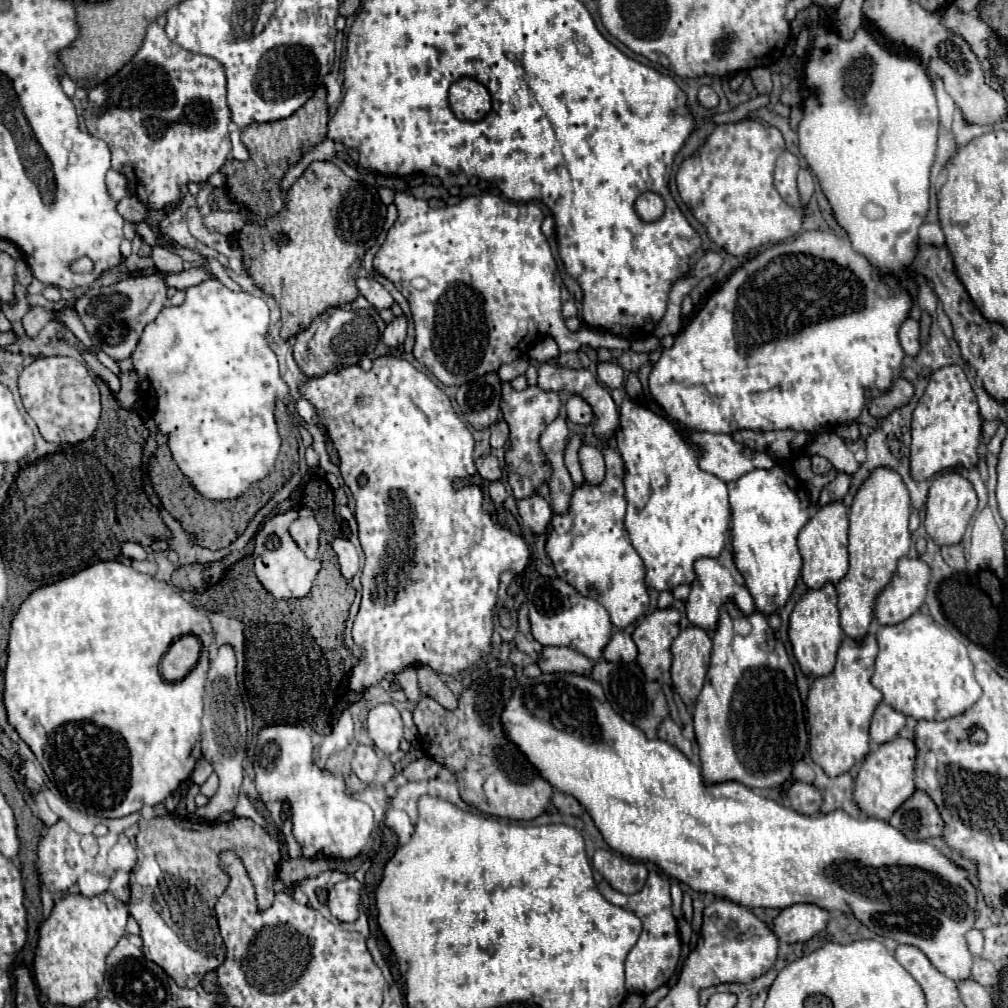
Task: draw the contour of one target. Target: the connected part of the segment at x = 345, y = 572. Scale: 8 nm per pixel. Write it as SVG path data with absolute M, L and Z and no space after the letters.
M336 538L332 542L332 548L338 556L338 566L340 566L340 572L346 580L352 580L352 576L358 572L358 552L354 548L354 544L350 540L344 540L344 538Z

